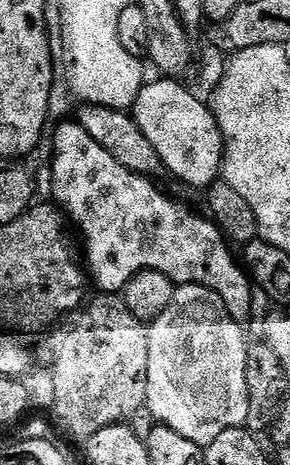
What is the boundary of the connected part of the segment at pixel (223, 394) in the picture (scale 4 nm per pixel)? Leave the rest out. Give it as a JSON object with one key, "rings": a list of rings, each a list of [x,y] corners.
{"rings":[[[184,284],[175,287],[174,297],[168,306],[168,310],[164,310],[164,314],[160,314],[160,318],[153,320],[148,328],[150,337],[148,338],[148,390],[146,391],[146,409],[153,414],[155,421],[161,427],[176,430],[176,434],[184,434],[184,438],[188,438],[188,442],[196,442],[205,446],[216,442],[216,438],[220,438],[220,434],[224,434],[224,430],[240,428],[246,424],[246,419],[248,418],[248,382],[244,378],[244,362],[246,361],[248,340],[242,337],[242,328],[243,325],[239,321],[234,320],[232,314],[228,314],[228,310],[224,306],[220,294],[216,294],[199,284]]]}

